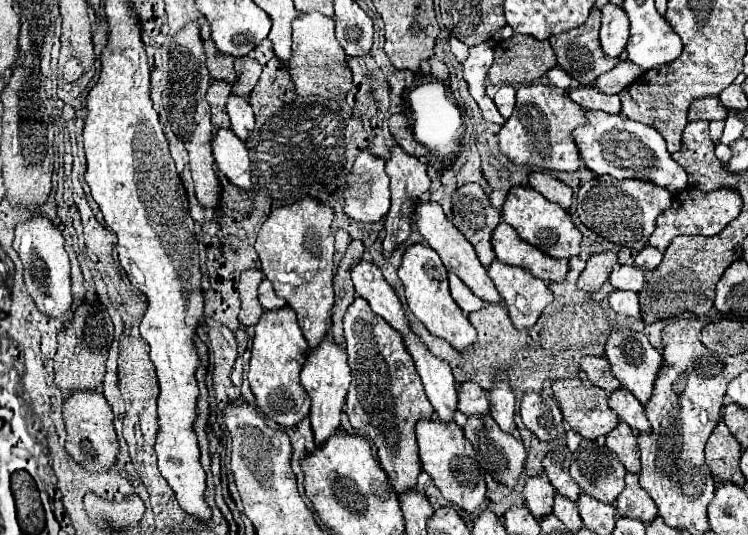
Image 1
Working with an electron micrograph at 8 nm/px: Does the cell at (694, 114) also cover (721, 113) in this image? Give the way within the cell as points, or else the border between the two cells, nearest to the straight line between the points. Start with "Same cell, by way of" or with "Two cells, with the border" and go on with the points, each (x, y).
Same cell, by way of (707, 115)

